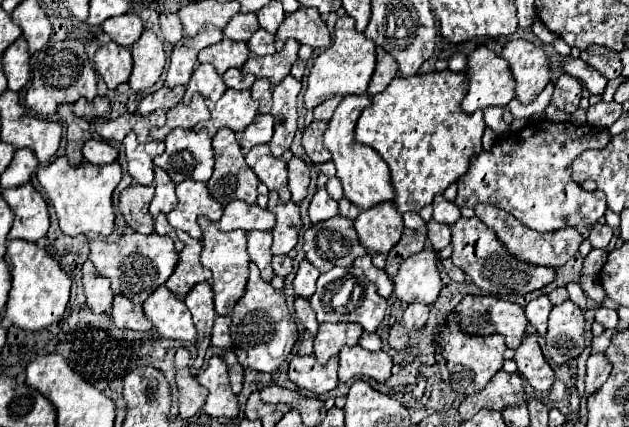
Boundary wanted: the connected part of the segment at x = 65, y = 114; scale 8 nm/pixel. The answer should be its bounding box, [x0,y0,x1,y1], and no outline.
[58,105,90,165]

